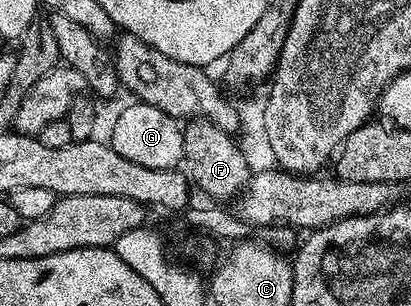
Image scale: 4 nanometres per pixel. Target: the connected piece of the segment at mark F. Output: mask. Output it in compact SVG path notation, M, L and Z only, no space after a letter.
M190 119L182 128L184 135L182 165L189 180L195 186L197 184L204 194L214 198L211 200L224 203L226 199L237 198L248 186L252 176L252 168L250 169L247 157L238 147L237 140L222 129L218 129L218 125L214 125L209 119Z

